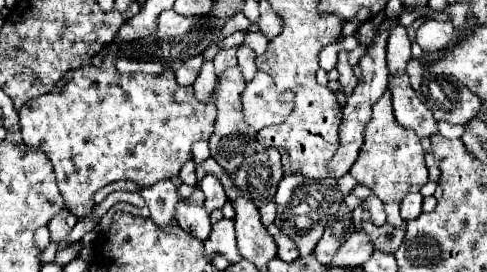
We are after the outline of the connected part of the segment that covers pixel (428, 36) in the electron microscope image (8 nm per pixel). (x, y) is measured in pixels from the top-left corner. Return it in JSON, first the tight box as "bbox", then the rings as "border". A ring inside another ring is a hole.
{"bbox":[414,19,456,53],"border":[[[426,19],[418,29],[416,29],[416,39],[414,39],[422,51],[434,53],[448,49],[456,43],[456,29],[450,21],[436,21],[436,19]]]}

